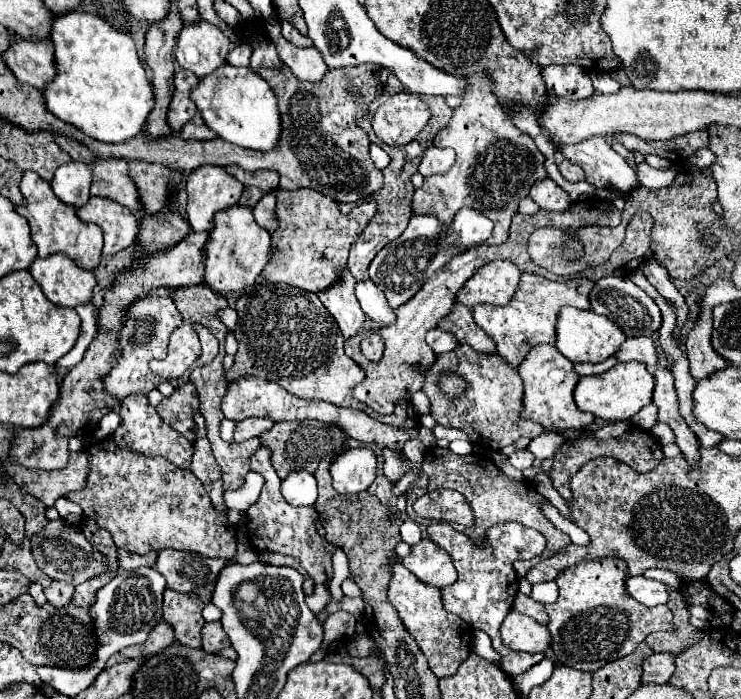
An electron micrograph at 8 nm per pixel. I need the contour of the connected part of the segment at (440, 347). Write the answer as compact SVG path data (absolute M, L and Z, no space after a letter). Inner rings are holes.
M435 327L435 329L431 329L431 331L427 333L427 343L429 343L429 347L439 355L439 353L447 353L447 351L455 349L457 339L455 339L453 333Z

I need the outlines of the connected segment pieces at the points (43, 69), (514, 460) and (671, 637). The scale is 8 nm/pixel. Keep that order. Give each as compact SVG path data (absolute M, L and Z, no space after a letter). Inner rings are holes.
M17 41L3 55L21 83L29 83L39 91L55 77L55 51L51 41Z
M525 449L525 451L517 451L517 453L513 453L511 457L509 457L509 463L513 465L513 467L517 467L517 469L527 469L527 467L531 467L531 463L533 463L533 453L529 451L529 449Z
M671 589L671 601L667 607L673 611L673 629L669 633L657 633L655 637L647 637L647 645L653 651L671 651L673 655L681 653L687 645L693 645L703 637L703 631L695 629L689 623L689 613L687 613L687 603L683 601L681 591Z

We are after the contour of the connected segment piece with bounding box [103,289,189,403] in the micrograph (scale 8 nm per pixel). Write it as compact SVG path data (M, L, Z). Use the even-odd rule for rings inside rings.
M155 289L151 295L145 295L131 303L125 311L125 319L121 321L119 329L119 359L117 365L103 377L103 389L107 395L111 395L117 403L123 401L129 395L147 395L153 391L159 383L169 381L173 387L181 387L183 383L189 381L189 373L177 377L177 379L165 379L155 375L149 369L151 359L163 359L167 355L167 343L169 335L183 325L183 317L175 309L173 301L167 297L165 289Z

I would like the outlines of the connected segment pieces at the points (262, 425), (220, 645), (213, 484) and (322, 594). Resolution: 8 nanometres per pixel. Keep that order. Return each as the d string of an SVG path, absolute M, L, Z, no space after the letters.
M257 417L243 419L243 421L239 421L239 425L237 425L237 431L235 431L233 439L235 439L235 441L245 441L245 439L251 439L251 437L259 437L261 433L269 431L273 423L275 423L275 421L257 419Z
M219 621L205 623L203 631L201 631L201 639L203 639L203 651L207 651L207 653L217 653L217 651L229 647L227 635Z
M201 413L195 415L195 423L197 423L197 439L193 443L195 453L193 453L193 461L191 461L191 473L203 483L205 491L209 493L213 505L219 511L227 511L227 507L223 505L223 481L221 481L221 469L217 465L217 461L213 459L211 447L209 447L209 439L205 433L205 419Z
M323 584L316 585L313 594L306 596L305 602L313 613L317 614L324 609L325 605L331 600L329 587Z

